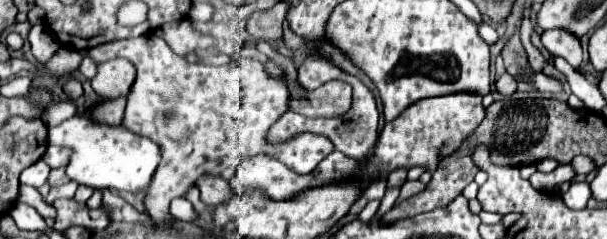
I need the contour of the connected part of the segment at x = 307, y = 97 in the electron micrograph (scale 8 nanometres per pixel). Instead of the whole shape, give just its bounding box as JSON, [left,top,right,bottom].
[291,81,351,117]

